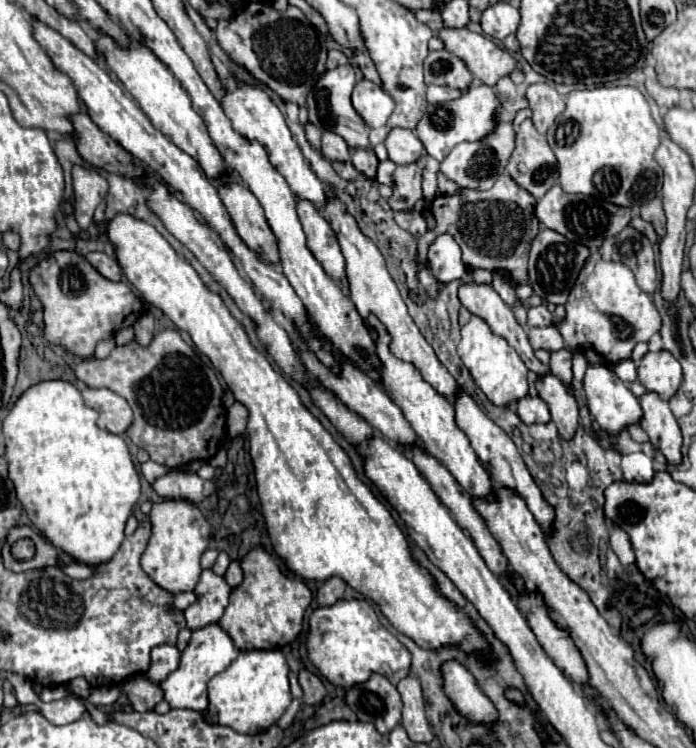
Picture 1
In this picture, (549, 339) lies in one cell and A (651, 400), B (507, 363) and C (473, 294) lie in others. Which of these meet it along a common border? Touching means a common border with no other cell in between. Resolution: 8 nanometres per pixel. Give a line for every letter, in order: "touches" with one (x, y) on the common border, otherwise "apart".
A: apart
B: apart
C: touches (528, 339)

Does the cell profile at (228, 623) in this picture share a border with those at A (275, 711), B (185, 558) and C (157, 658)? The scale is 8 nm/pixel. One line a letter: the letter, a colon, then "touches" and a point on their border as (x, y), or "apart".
A: touches (260, 649)
B: apart
C: apart

